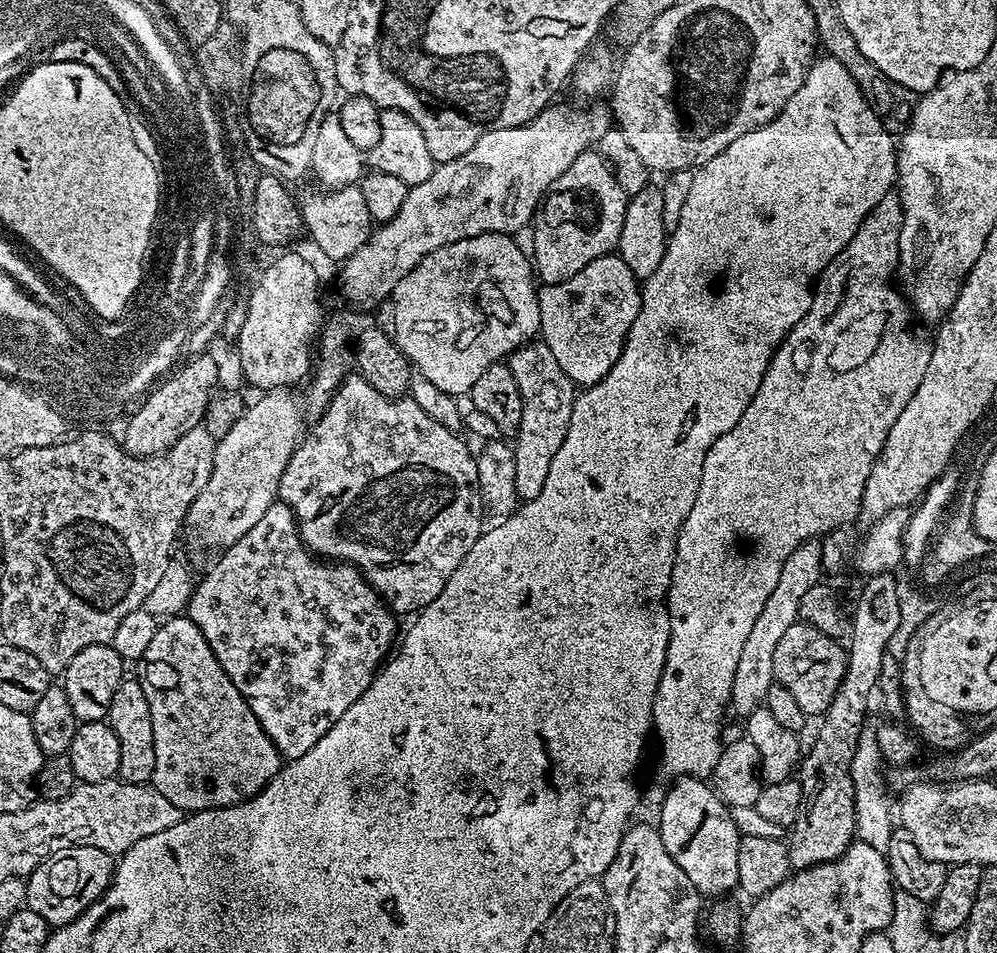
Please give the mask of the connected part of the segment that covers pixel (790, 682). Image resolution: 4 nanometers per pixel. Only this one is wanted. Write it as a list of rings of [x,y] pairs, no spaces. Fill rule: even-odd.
[[[797,622],[786,630],[786,635],[774,650],[775,683],[786,686],[790,695],[802,706],[805,717],[823,717],[832,705],[836,691],[848,669],[848,654],[839,639],[827,636],[812,625]]]

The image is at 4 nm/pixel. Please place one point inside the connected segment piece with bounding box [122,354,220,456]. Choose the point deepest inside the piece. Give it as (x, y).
(169, 410)

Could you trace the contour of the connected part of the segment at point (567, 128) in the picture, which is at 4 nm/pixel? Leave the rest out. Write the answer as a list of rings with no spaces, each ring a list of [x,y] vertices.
[[[549,106],[543,108],[528,124],[514,126],[513,128],[503,128],[502,130],[490,130],[486,134],[482,134],[482,138],[478,138],[478,142],[474,142],[474,146],[470,146],[470,150],[466,150],[466,154],[462,154],[462,158],[454,158],[445,164],[437,164],[436,169],[430,174],[430,178],[426,178],[426,182],[418,182],[411,185],[406,194],[405,202],[398,210],[398,214],[395,214],[392,220],[381,223],[373,231],[372,235],[369,236],[367,243],[362,245],[355,254],[343,261],[341,268],[344,269],[340,272],[340,292],[352,303],[349,305],[356,310],[369,310],[368,308],[378,307],[383,300],[385,303],[391,297],[393,290],[398,286],[398,282],[402,282],[402,278],[406,278],[406,274],[410,274],[410,270],[414,270],[414,266],[418,266],[418,262],[422,262],[422,258],[426,258],[431,252],[438,250],[442,246],[450,246],[454,242],[462,242],[466,238],[474,238],[478,234],[486,234],[487,232],[516,234],[519,228],[526,227],[525,229],[527,229],[533,223],[534,217],[548,189],[551,188],[554,181],[574,162],[574,158],[578,158],[582,153],[598,145],[603,135],[610,129],[610,112],[607,107],[592,108],[589,112],[583,112],[580,108],[556,107]]]

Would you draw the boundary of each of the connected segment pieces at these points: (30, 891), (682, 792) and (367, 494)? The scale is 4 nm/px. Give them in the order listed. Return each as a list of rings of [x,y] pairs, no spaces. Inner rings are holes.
[[[94,846],[63,848],[47,856],[26,880],[26,904],[33,908],[49,926],[69,924],[105,892],[112,883],[114,858],[106,850],[94,850]]]
[[[691,778],[675,781],[665,791],[658,811],[662,846],[666,846],[666,854],[678,862],[682,874],[694,882],[701,897],[727,897],[724,895],[733,891],[738,882],[738,846],[742,837],[734,826],[728,805],[714,791],[711,783]]]
[[[351,374],[341,382],[341,386],[326,406],[325,412],[311,428],[297,444],[280,479],[278,493],[279,499],[288,505],[292,515],[296,518],[296,529],[300,531],[300,538],[304,541],[305,548],[317,557],[327,558],[332,562],[352,564],[360,569],[368,579],[368,585],[384,599],[385,604],[392,609],[393,613],[419,614],[426,606],[437,603],[446,582],[450,582],[450,574],[454,574],[454,570],[462,566],[462,558],[466,558],[474,542],[478,542],[482,531],[480,523],[486,520],[484,503],[478,490],[478,466],[473,449],[468,449],[456,437],[457,433],[453,429],[442,426],[442,422],[434,422],[434,418],[430,418],[430,414],[426,414],[426,410],[422,410],[418,402],[414,402],[411,398],[394,400],[386,398],[378,394],[378,390],[374,390],[374,386],[370,386],[370,382],[366,382],[366,378],[359,374]]]

